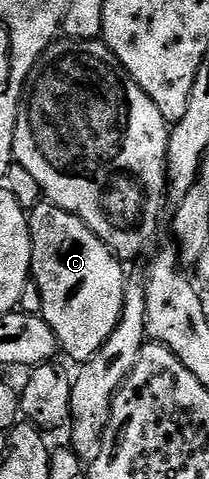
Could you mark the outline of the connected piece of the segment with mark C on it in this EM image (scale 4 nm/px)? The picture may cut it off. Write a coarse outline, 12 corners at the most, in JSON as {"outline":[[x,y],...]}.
{"outline":[[53,202],[29,212],[31,279],[82,365],[121,321],[120,256]]}

